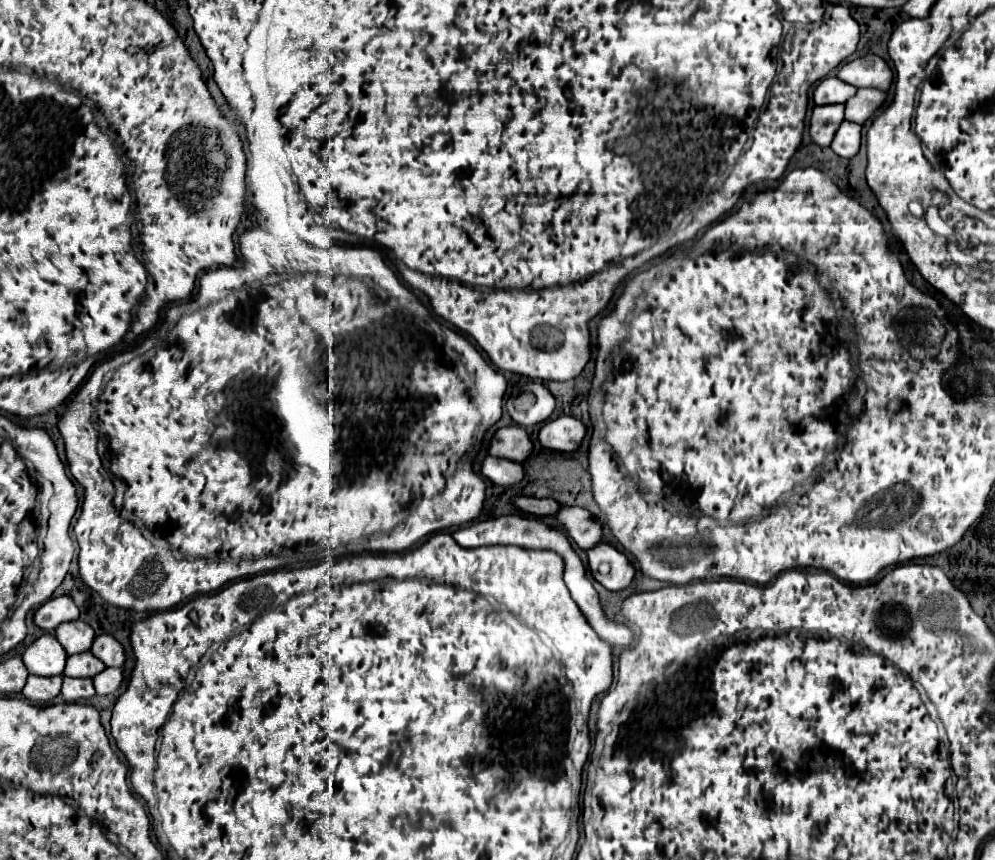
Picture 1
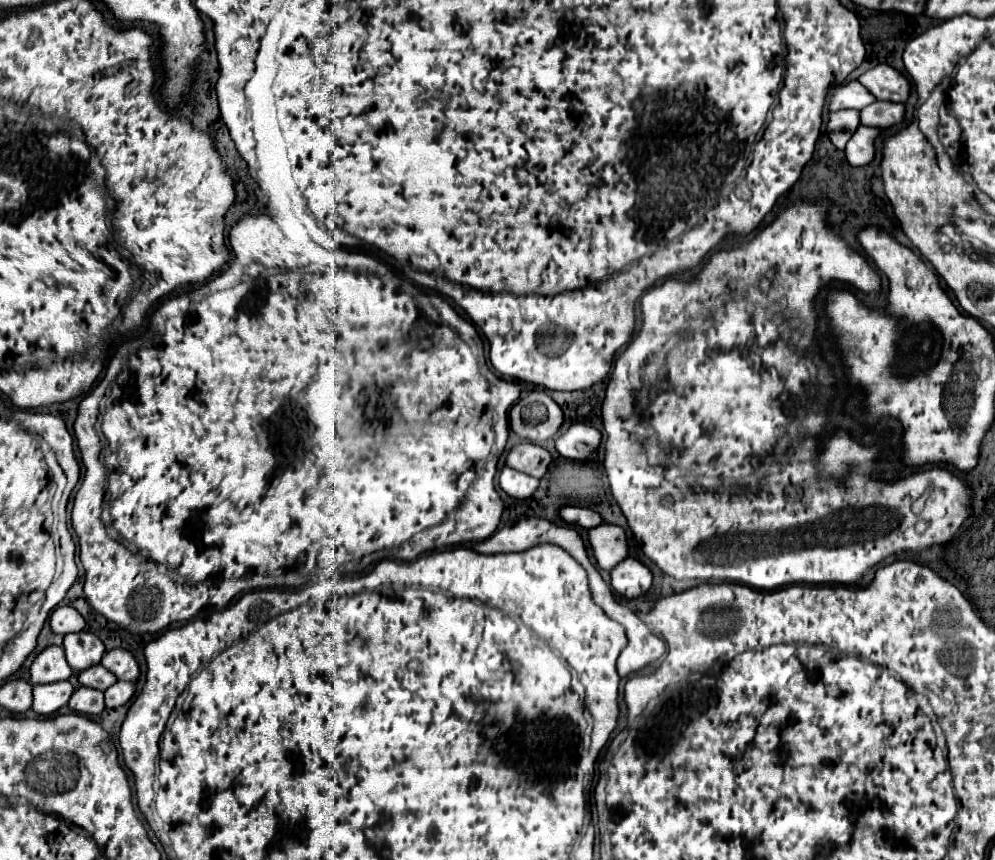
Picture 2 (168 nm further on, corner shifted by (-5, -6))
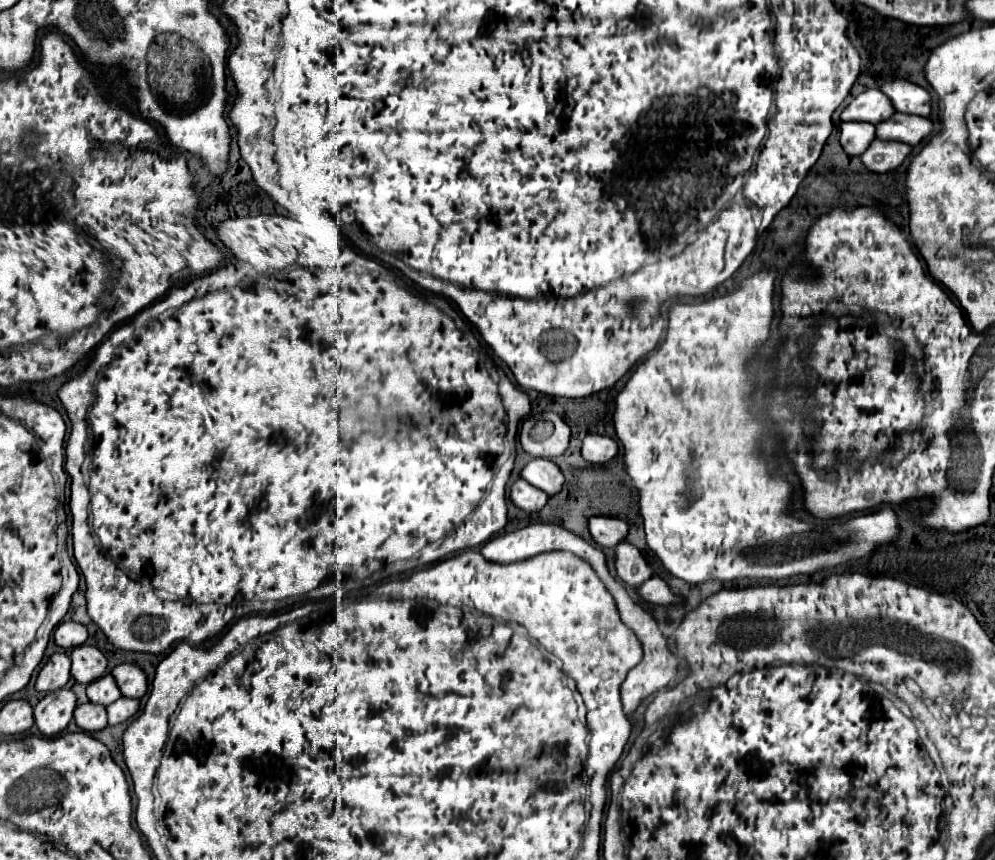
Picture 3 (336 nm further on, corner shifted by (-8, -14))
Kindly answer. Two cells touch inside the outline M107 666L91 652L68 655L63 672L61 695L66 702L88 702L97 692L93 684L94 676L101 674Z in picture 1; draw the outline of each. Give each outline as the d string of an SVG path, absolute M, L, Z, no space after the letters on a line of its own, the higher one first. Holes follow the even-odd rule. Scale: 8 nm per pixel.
M81 652L72 656L68 655L63 676L76 679L93 679L94 676L101 674L106 668L107 666L104 665L104 662L93 656L91 652Z
M63 676L61 695L66 702L88 702L97 695L97 692L93 684L93 679L76 679Z

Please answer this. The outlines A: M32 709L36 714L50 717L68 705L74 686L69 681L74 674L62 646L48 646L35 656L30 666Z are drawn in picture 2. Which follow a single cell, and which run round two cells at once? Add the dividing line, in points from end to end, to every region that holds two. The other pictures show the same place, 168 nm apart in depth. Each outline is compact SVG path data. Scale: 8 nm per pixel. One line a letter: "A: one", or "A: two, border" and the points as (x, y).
A: two, border (68, 681), (60, 680), (33, 685)

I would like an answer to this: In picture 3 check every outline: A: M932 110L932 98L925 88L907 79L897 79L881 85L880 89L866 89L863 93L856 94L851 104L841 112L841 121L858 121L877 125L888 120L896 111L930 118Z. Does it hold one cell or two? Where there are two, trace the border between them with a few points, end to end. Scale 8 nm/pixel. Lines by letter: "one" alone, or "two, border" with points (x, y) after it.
A: two, border (878, 89), (887, 95), (893, 107), (897, 110)

